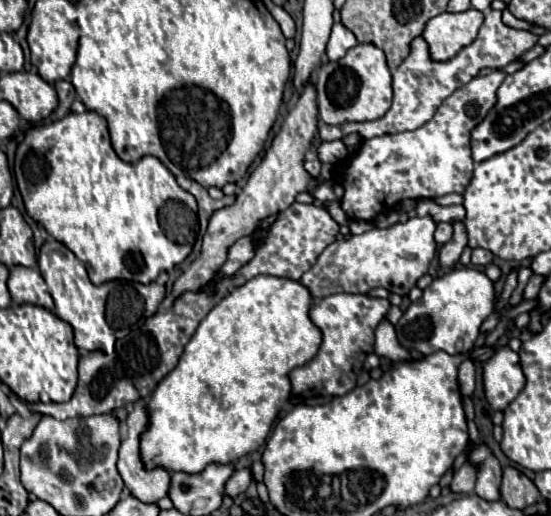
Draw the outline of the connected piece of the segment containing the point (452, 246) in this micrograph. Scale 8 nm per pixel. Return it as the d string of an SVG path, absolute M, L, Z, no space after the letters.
M453 222L453 238L441 246L439 250L439 260L441 260L441 266L453 266L463 248L467 246L467 230L465 230L465 224L463 222Z

